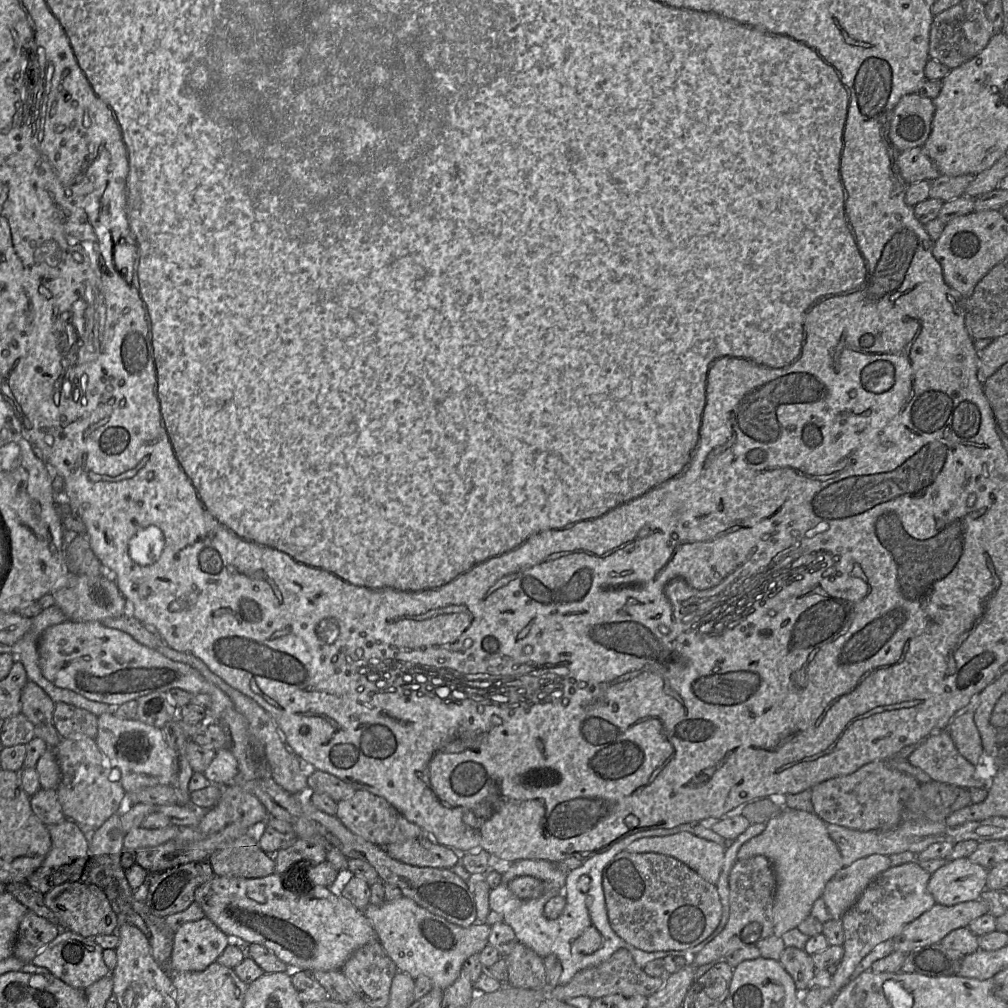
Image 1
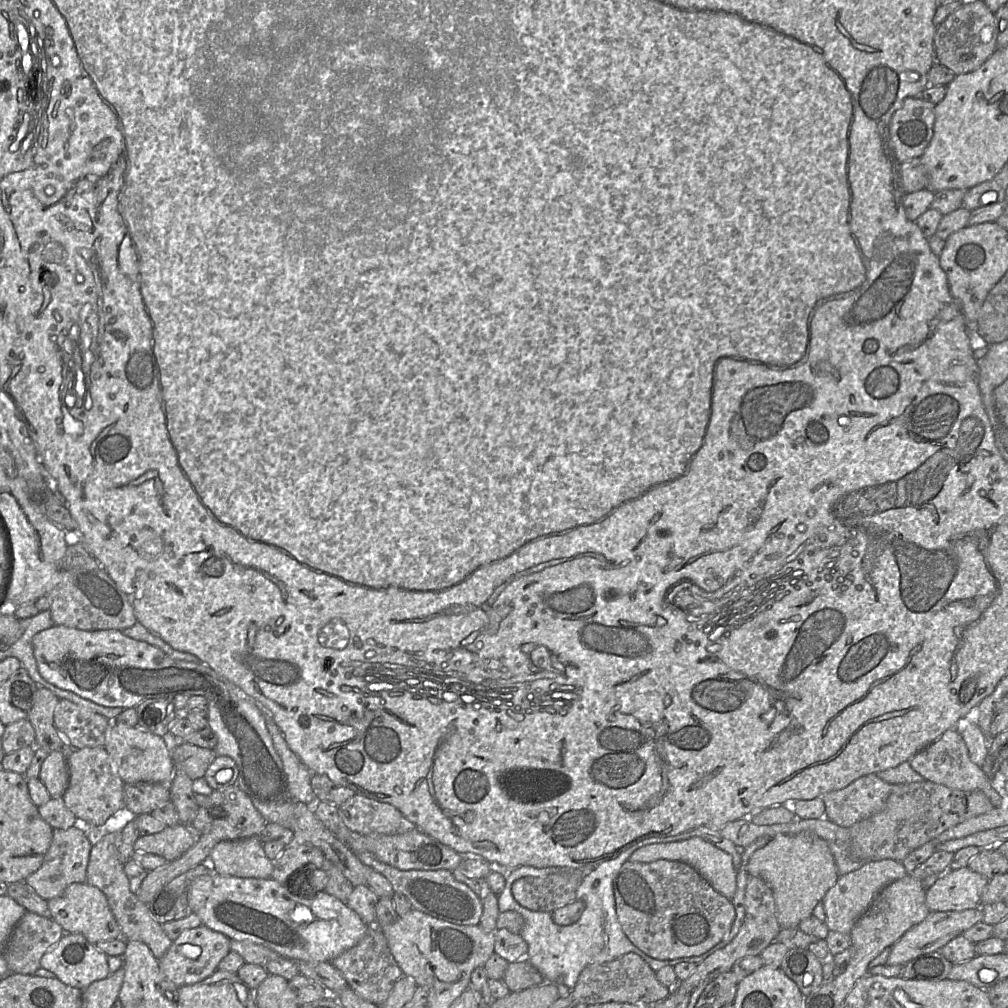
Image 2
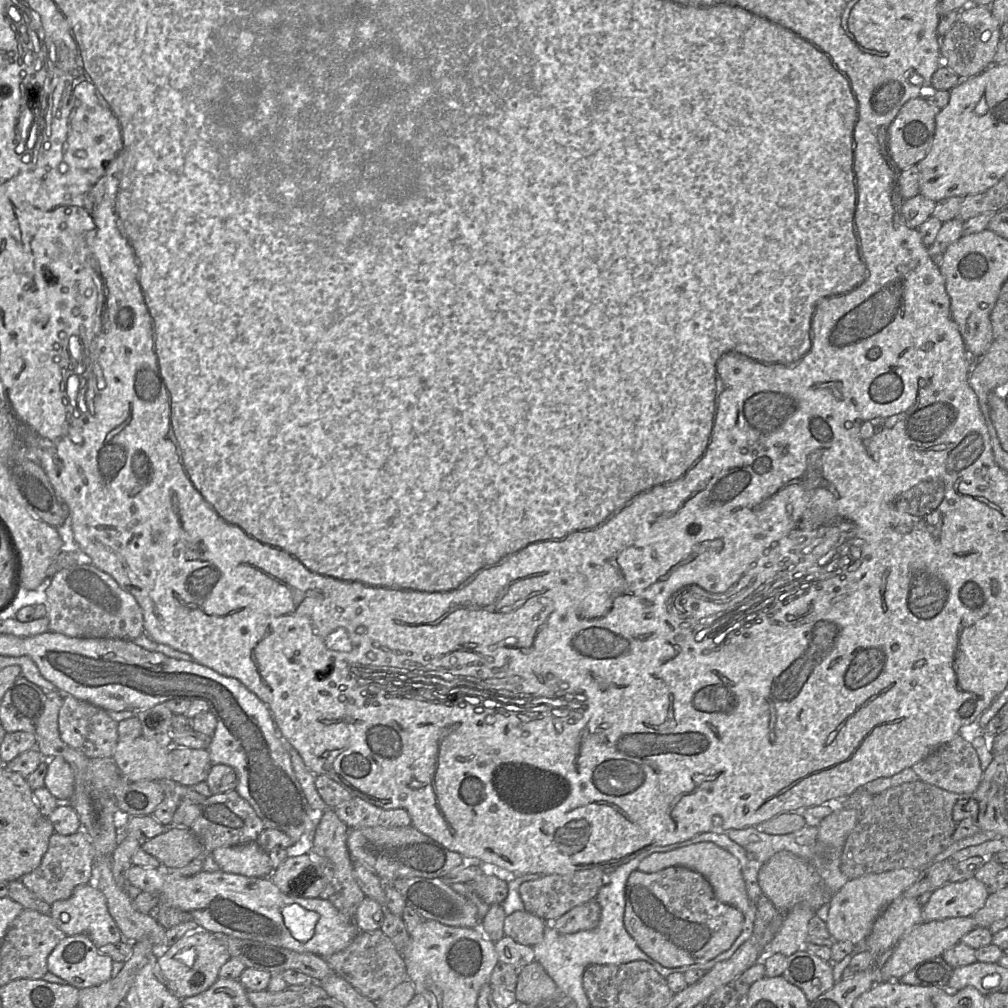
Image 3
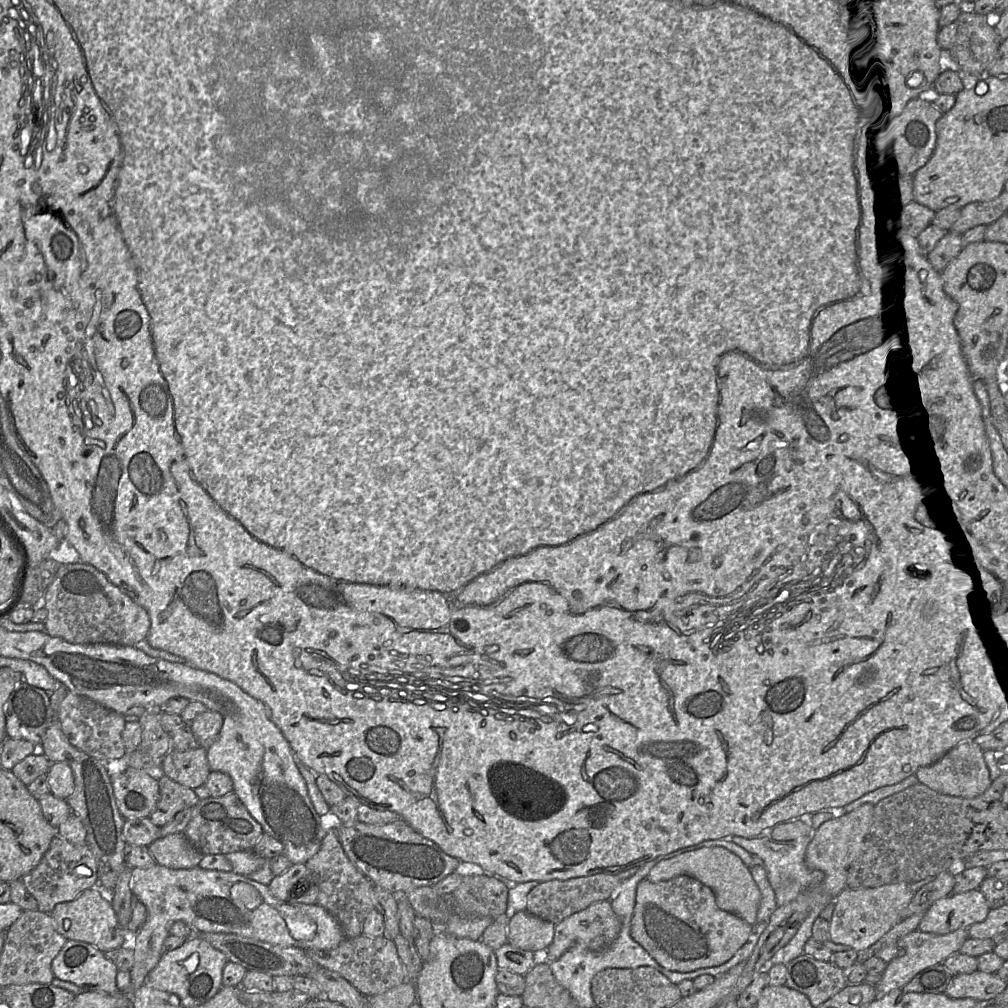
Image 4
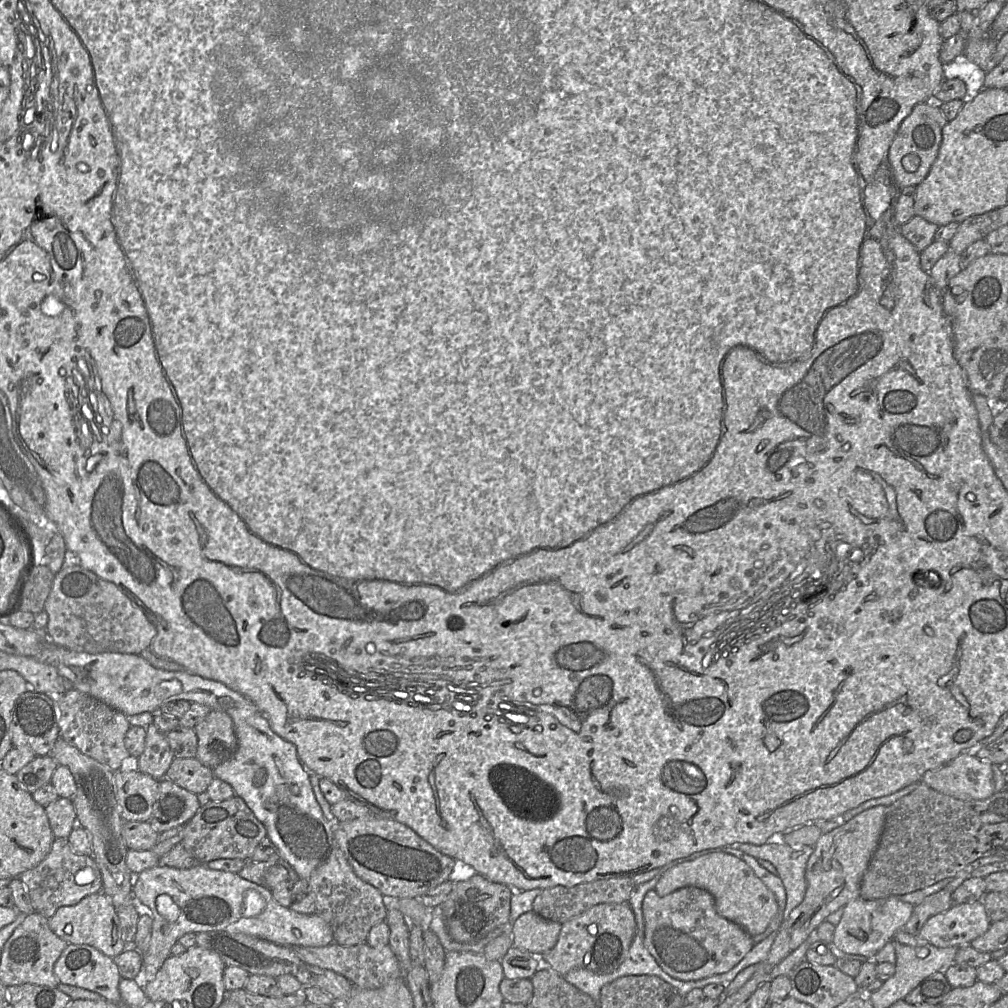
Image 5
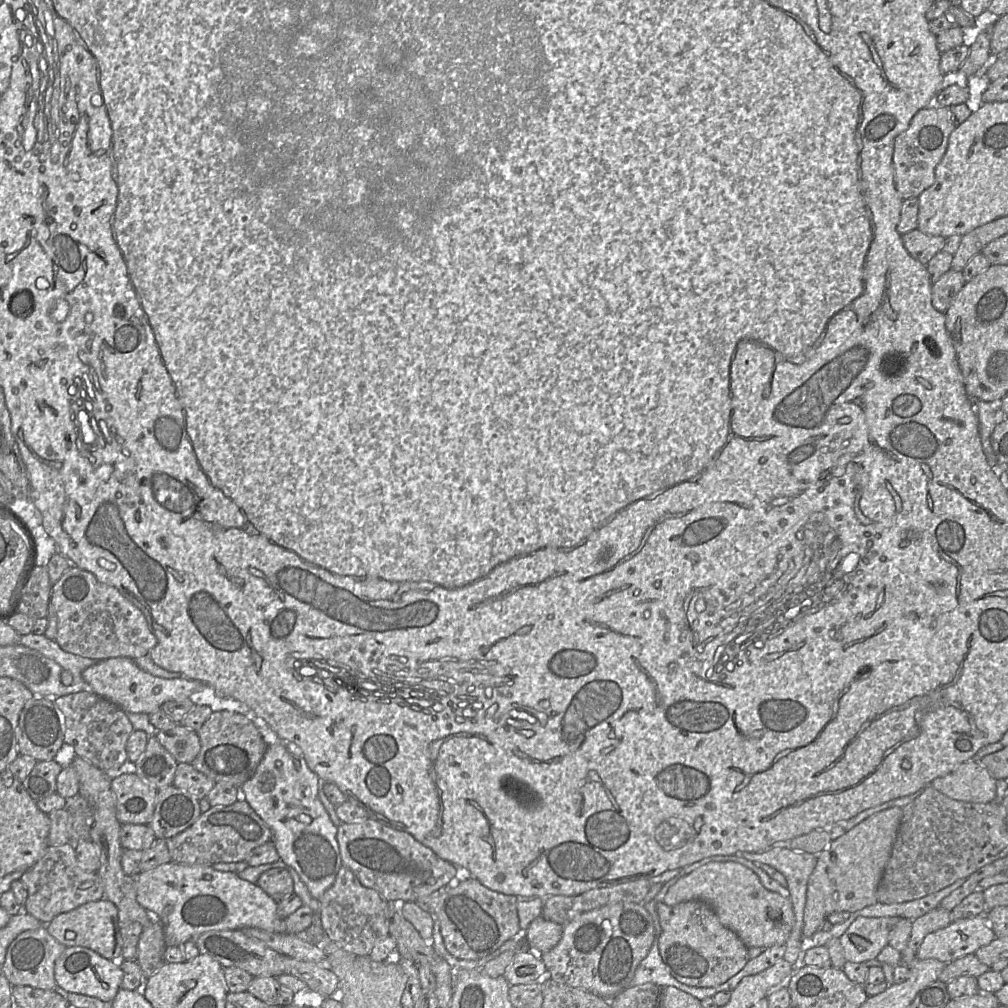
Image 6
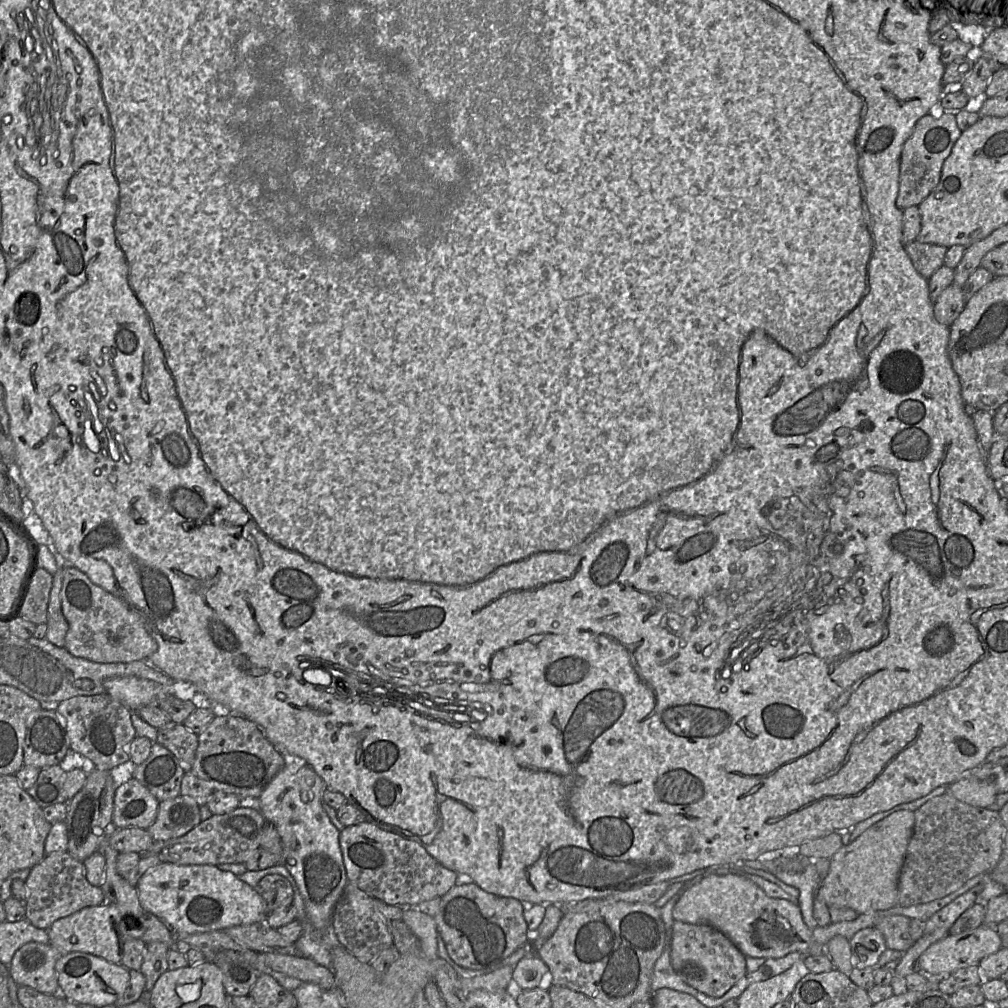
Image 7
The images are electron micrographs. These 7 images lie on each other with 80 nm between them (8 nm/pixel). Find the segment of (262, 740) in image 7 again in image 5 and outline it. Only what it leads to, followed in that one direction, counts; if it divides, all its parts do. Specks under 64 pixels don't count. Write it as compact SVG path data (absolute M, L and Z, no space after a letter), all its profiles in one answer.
M211 710L193 729L197 736L196 759L203 765L213 770L233 757L237 738L227 713Z

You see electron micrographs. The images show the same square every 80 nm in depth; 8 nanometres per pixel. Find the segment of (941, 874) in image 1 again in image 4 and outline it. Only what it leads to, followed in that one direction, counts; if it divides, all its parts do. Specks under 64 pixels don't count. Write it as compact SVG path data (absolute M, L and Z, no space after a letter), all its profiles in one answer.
M980 889L953 894L935 901L923 914L918 929L934 934L948 934L958 929L968 930L975 923L986 919L990 908Z

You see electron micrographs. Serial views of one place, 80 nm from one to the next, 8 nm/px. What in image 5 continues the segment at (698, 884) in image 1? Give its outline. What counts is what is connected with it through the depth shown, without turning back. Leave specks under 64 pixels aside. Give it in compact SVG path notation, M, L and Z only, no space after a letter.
M684 887L666 896L649 890L642 911L645 947L667 974L679 980L697 981L726 973L754 945L754 939L741 926L721 916L712 895L699 887Z

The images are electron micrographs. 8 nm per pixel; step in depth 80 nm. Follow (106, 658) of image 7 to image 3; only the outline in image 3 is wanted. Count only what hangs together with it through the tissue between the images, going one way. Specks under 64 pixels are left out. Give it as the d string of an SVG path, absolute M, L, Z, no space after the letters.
M87 560L58 571L40 590L47 605L49 631L75 638L134 640L144 633L143 612L129 592Z

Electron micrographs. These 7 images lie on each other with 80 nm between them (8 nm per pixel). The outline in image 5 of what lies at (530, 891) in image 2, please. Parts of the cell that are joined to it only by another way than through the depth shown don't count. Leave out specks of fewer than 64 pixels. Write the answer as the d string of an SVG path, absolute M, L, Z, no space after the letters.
M644 872L626 877L599 879L571 887L558 885L542 889L541 893L533 901L532 911L545 919L563 924L595 905L628 902L636 887L634 878L642 873Z

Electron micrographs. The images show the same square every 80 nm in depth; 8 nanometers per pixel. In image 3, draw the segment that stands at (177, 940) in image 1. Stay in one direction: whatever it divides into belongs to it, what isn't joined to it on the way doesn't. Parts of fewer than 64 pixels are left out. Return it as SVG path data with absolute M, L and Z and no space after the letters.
M205 929L195 930L184 935L158 958L166 985L180 999L206 991L219 978L220 968L231 957L220 935L224 934L214 934Z

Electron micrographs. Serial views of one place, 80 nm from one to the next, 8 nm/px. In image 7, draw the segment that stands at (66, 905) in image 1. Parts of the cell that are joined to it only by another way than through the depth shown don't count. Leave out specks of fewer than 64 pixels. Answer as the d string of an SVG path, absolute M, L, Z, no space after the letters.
M107 902L98 906L83 908L67 917L56 920L47 929L47 933L49 943L61 955L70 952L84 952L103 958L113 964L121 964L124 936L120 930L120 913L117 907Z

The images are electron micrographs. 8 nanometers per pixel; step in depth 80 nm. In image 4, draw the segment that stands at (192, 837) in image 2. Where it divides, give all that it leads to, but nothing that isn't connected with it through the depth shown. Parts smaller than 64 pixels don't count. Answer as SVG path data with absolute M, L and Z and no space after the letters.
M184 833L162 836L147 848L158 865L175 870L199 867L204 856L187 840Z

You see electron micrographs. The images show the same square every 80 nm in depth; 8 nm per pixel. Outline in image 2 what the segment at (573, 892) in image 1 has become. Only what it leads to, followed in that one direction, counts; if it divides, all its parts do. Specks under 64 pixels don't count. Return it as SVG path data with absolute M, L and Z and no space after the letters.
M647 835L642 837L619 853L611 860L599 864L584 877L577 889L577 898L584 902L585 908L579 920L569 926L560 926L553 922L552 914L541 911L531 911L521 906L512 894L512 885L519 878L526 876L542 877L571 869L559 867L537 868L532 866L519 866L511 868L505 875L505 888L497 895L500 912L515 911L524 919L524 926L520 936L528 945L528 961L541 973L546 982L554 985L562 984L572 990L578 980L581 971L591 964L602 964L618 959L627 953L640 956L656 972L662 967L674 966L683 960L662 961L652 958L636 947L625 935L619 923L613 891L613 882L624 862L630 859L630 854L641 845L666 842L665 837Z

